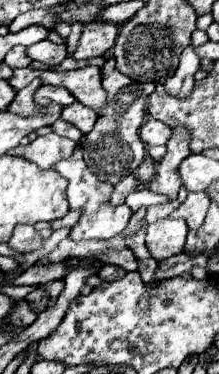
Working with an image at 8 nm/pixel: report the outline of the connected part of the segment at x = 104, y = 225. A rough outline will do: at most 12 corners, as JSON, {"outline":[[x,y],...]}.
{"outline":[[82,151],[56,163],[70,209],[82,215],[72,241],[112,239],[130,221],[128,205],[108,203],[112,185],[84,163]]}

